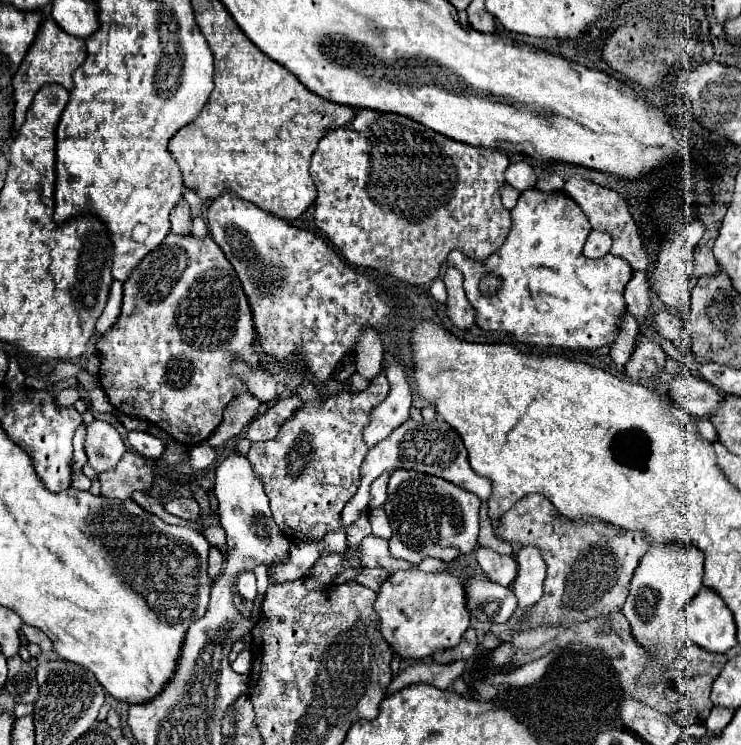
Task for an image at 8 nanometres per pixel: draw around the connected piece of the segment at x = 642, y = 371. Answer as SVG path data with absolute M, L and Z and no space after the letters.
M640 336L640 342L636 342L636 348L634 348L630 360L626 362L626 374L634 380L650 378L650 376L662 372L664 358L666 358L666 354L654 340L650 340L648 336Z

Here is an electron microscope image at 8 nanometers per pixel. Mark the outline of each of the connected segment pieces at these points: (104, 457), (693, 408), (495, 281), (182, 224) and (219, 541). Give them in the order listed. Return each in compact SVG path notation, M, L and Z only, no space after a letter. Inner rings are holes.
M94 420L88 426L84 448L88 454L88 464L98 474L112 470L112 466L116 466L116 462L126 452L126 446L124 446L118 430L112 424L102 422L102 420Z
M676 374L672 376L668 386L670 386L670 396L690 414L696 414L700 418L708 418L720 398L716 386L696 376Z
M484 274L480 280L479 288L482 294L486 296L494 296L502 286L502 278L498 274Z
M180 200L176 204L176 210L172 212L172 234L178 236L190 236L192 234L192 214L190 214L190 206L186 204L186 200Z
M210 526L210 528L206 528L204 530L204 534L206 534L206 538L208 538L208 542L212 544L212 546L218 546L224 554L226 554L226 536L224 536L224 530L218 526Z

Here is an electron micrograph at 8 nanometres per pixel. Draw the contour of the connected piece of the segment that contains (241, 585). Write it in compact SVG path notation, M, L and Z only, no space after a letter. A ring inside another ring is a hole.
M250 570L240 572L240 574L236 576L234 588L236 588L236 592L238 592L244 600L254 600L254 596L256 596L256 578L254 578L254 572L250 572Z

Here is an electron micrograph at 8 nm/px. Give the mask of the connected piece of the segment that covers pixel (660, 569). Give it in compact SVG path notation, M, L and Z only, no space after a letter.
M652 544L642 556L630 582L630 594L622 606L622 614L628 618L636 640L658 658L640 676L640 682L658 682L664 666L676 658L676 622L688 600L702 588L702 578L702 552L692 544Z

